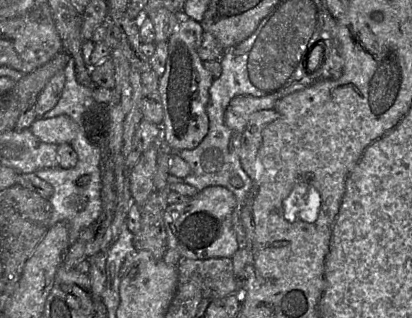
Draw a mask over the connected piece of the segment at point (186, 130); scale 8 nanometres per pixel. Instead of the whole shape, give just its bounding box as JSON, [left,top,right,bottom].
[158,18,214,152]

